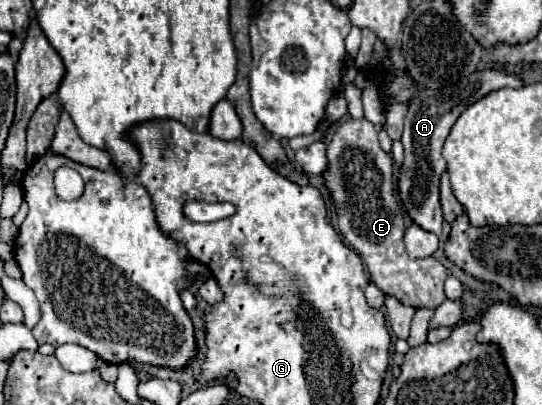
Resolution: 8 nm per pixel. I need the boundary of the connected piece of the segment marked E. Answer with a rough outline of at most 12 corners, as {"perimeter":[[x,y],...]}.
{"perimeter":[[368,120],[328,134],[324,186],[370,282],[438,308],[446,268],[404,248],[392,156]]}

